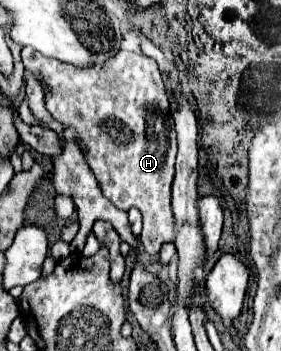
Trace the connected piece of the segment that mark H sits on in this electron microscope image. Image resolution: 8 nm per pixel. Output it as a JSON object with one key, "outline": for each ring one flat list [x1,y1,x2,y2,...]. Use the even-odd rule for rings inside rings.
{"outline":[[23,47,21,58,25,69,33,71,45,85,45,101,51,117,77,129,87,149,85,159,103,195,119,209,137,207,143,213,141,245,149,255,157,255,159,247,165,241,175,241,177,233,171,207,177,139,157,61,119,51,103,67,79,69,47,59,31,47]]}

